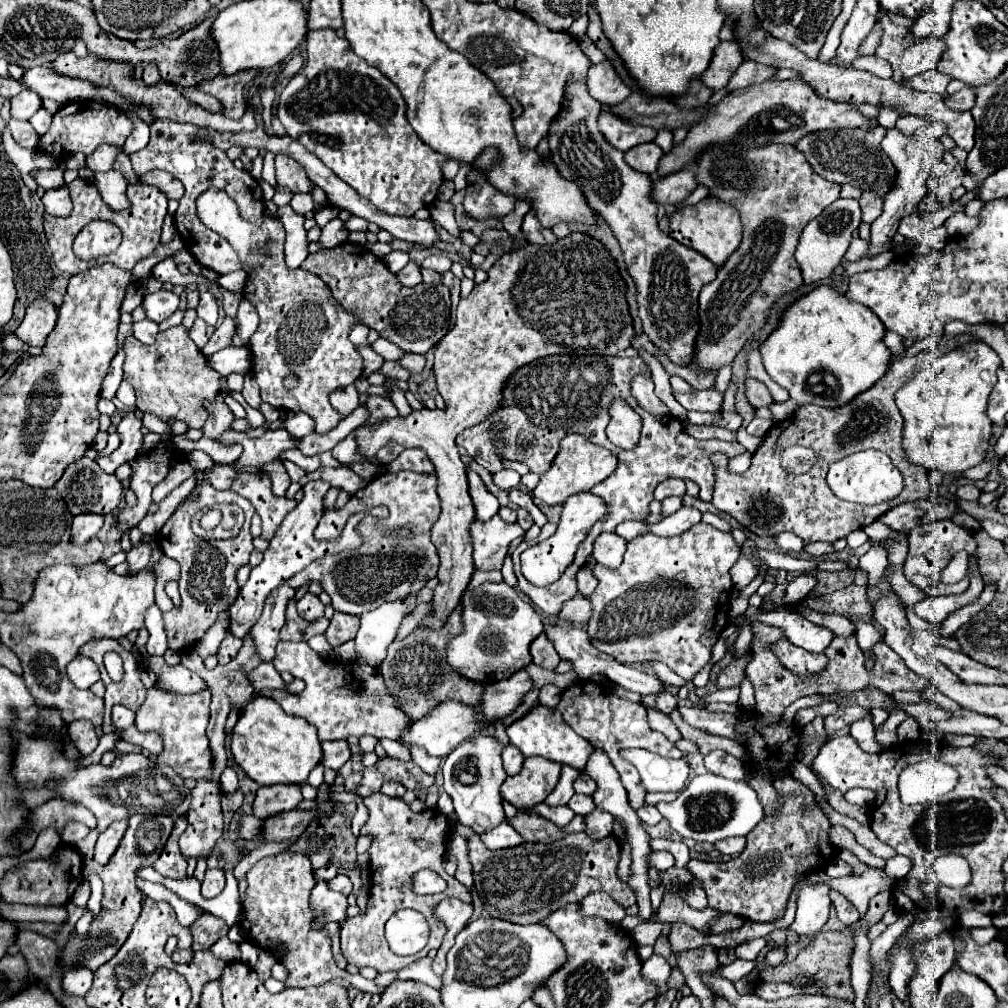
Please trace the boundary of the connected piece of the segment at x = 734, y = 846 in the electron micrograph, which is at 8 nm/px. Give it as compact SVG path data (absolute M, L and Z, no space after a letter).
M740 836L740 838L726 838L722 842L716 842L714 848L720 852L720 854L726 854L726 856L736 856L738 852L742 852L746 848L746 840Z

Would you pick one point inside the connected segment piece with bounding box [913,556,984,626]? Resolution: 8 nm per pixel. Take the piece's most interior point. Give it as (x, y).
(935, 610)

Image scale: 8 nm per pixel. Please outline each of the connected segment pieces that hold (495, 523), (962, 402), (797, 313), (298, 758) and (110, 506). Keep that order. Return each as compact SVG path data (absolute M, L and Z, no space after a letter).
M498 514L492 516L486 522L474 522L470 524L470 536L472 536L472 558L476 570L500 570L504 556L510 548L510 542L518 536L524 536L524 530L518 526L518 522L508 524Z
M970 342L952 350L950 354L940 356L932 366L920 370L904 388L896 392L896 404L904 416L902 448L910 464L938 474L954 474L978 466L986 458L990 438L994 436L994 424L990 424L990 418L986 416L986 404L996 384L998 366L1000 358L988 344Z
M820 286L802 296L786 310L780 326L760 348L770 378L790 392L790 400L770 406L772 420L786 420L804 404L840 408L866 392L866 388L872 388L888 372L894 358L882 342L884 334L882 320L868 306L846 300L830 286Z
M256 698L246 704L232 734L232 756L248 778L260 786L306 784L308 774L322 762L316 728L298 716L286 714L272 698Z
M80 458L78 462L70 464L64 472L64 476L56 482L56 490L68 504L68 510L76 514L84 512L96 512L96 514L110 514L118 508L120 498L122 498L122 484L114 474L106 474L98 468L98 464L90 458Z

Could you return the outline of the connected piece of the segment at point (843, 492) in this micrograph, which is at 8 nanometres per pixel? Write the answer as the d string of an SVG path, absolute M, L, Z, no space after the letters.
M864 450L830 464L828 486L842 500L856 502L856 504L880 504L880 502L894 500L902 492L902 476L884 452Z

